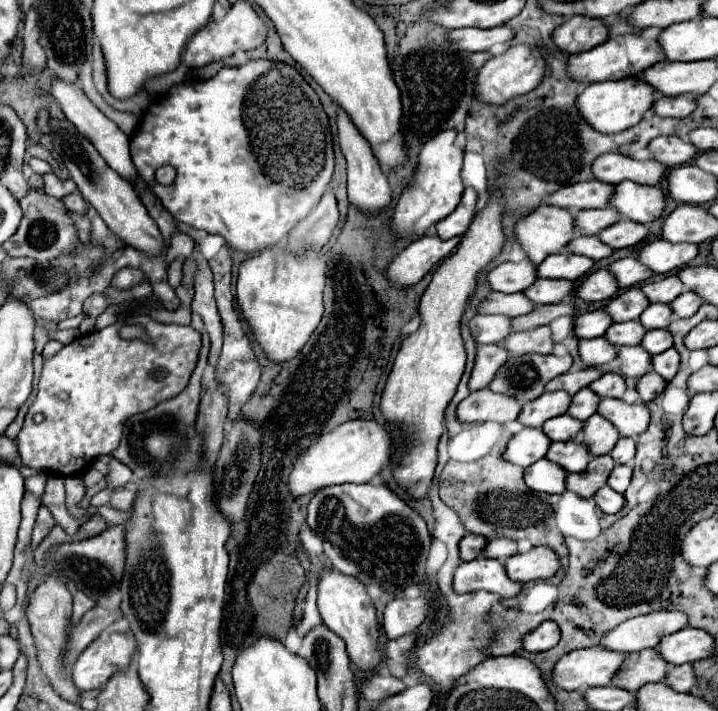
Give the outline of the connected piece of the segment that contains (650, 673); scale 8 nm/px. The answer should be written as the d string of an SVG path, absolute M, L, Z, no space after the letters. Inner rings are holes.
M640 650L640 652L630 652L618 674L614 674L611 685L636 692L642 684L648 682L664 682L666 676L666 662L658 656L656 650Z

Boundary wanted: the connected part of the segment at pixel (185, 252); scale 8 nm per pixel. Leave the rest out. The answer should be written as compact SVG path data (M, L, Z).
M176 234L168 252L166 252L166 264L170 266L176 258L186 260L192 254L192 248L194 248L194 240L188 234Z

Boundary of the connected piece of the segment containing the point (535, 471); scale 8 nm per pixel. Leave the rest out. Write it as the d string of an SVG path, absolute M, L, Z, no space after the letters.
M542 458L524 470L524 482L534 492L562 494L566 490L566 472Z

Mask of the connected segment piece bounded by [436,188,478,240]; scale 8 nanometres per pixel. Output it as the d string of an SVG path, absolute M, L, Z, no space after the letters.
M466 188L464 190L462 200L456 206L456 210L450 216L446 216L444 220L440 220L436 224L436 230L438 230L438 238L440 240L448 240L452 236L462 236L468 230L468 226L470 226L470 222L474 218L476 198L478 198L478 194L476 194L474 188Z

